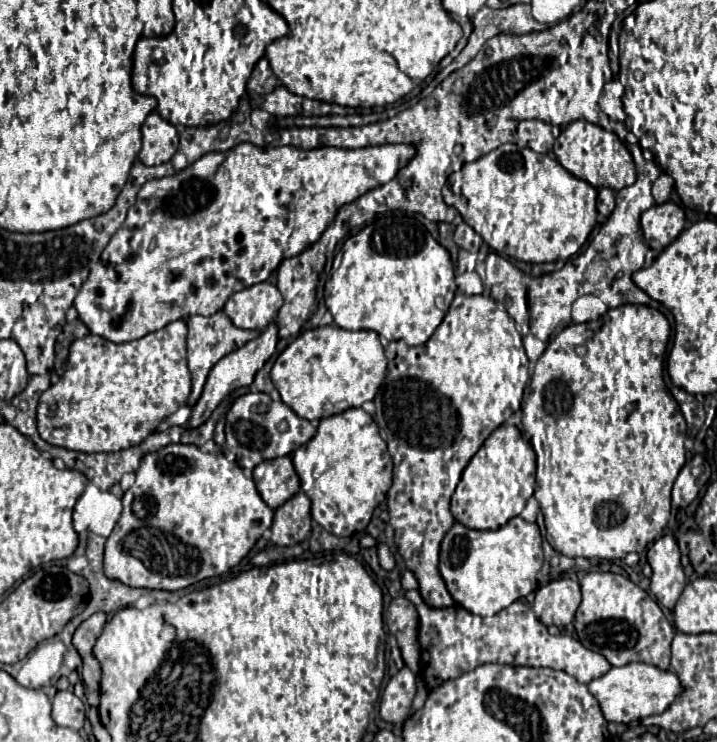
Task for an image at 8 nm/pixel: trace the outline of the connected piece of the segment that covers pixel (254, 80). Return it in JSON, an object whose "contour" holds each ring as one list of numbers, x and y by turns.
{"contour":[[261,58,253,68,253,74,247,82,247,88,257,92,257,94,269,94,277,84,279,84,279,80,275,78,273,70,269,68,267,58]]}

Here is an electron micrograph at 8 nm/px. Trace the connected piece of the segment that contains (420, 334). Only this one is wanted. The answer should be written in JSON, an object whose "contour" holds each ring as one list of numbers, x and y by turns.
{"contour":[[391,212,365,224,365,228,345,240,343,250,334,257,330,278,325,284,325,306,339,328,375,330,387,340,403,340,409,346,419,346,431,338,454,298,457,290,454,270,447,248,443,248,413,214]]}

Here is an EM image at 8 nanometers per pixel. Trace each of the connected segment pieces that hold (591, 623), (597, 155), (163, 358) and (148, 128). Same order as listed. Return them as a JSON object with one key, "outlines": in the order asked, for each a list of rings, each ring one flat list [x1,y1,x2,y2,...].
{"outlines":[[[589,572,581,580,581,592,583,600,575,614,573,626,583,646,603,654,613,666,645,662,663,670,669,668,675,628,667,622,659,604,645,590,621,574]],[[585,120,571,122,555,140,553,152,565,170,569,170,573,176,589,182,595,188,621,190,635,182,633,156,629,154,625,144,613,132,607,132,605,128,601,128,597,124,591,124]],[[177,320,133,342,115,344,95,334,75,340,65,374,39,398,39,436,77,452,119,452,141,444,191,394,185,338,187,324]],[[151,112,147,116,141,132,143,132,143,148,139,152,139,160,147,166,169,162,179,148,177,128,167,120,163,120,157,112]]]}

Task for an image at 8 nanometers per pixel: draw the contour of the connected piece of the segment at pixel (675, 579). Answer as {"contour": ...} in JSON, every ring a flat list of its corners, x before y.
{"contour":[[665,534,653,543,647,552,647,560,653,568,651,592,657,602,673,610,687,580,681,568,681,552,673,534]]}

